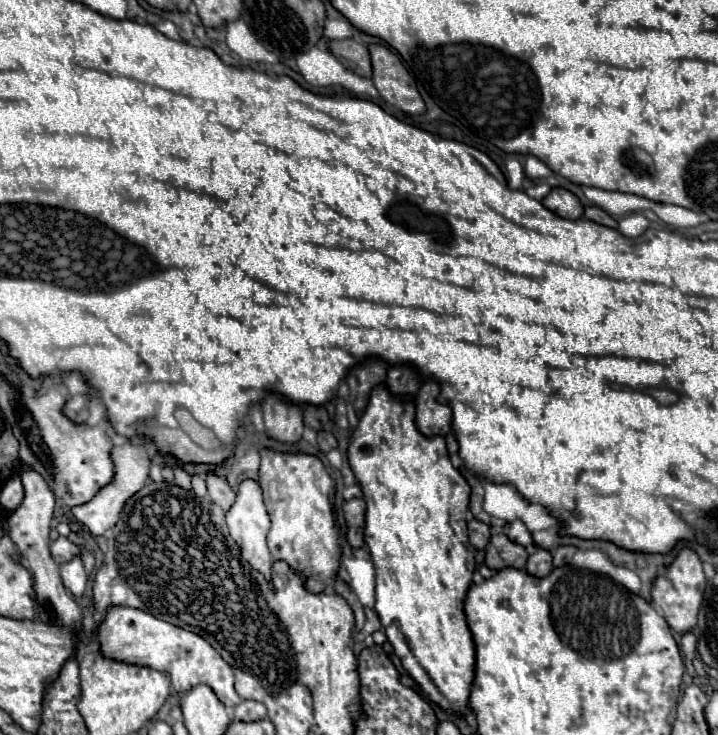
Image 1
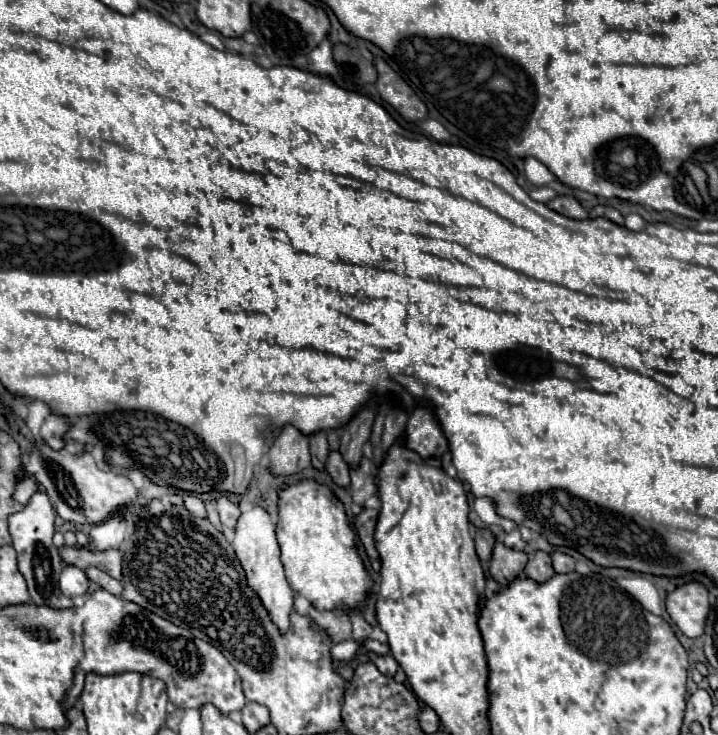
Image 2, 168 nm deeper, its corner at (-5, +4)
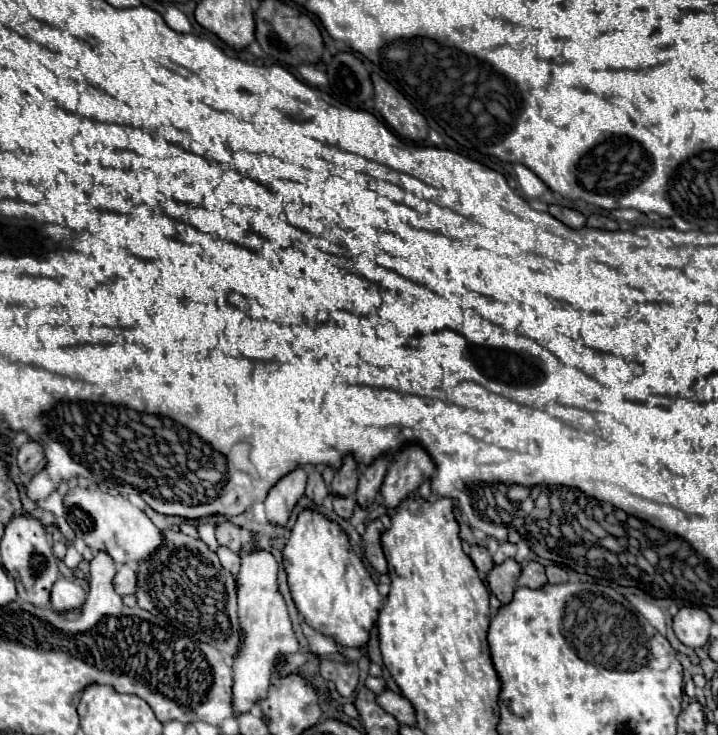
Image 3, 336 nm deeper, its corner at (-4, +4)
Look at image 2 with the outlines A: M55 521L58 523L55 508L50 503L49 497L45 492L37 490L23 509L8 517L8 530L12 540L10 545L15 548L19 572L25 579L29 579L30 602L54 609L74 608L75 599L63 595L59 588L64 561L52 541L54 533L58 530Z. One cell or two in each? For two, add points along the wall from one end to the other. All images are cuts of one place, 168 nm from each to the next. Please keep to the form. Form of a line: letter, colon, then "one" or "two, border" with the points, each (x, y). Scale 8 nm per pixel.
A: one

